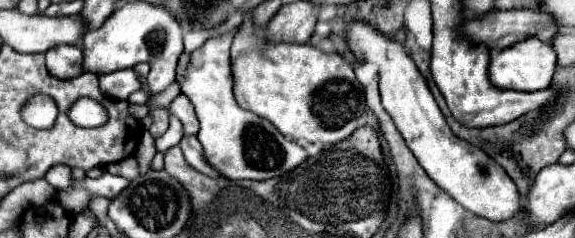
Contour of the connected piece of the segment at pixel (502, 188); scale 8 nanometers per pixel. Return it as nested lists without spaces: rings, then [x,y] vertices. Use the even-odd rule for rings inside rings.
[[[355,22],[347,32],[347,42],[351,52],[361,56],[363,62],[373,62],[379,66],[379,90],[383,108],[393,118],[397,130],[413,150],[419,164],[439,188],[443,188],[467,212],[489,218],[491,222],[505,222],[521,212],[521,196],[515,188],[515,182],[483,150],[467,144],[451,132],[433,94],[429,92],[425,78],[419,74],[417,66],[401,44],[385,38],[367,22]]]

